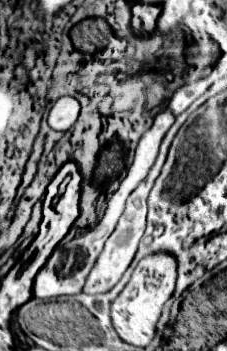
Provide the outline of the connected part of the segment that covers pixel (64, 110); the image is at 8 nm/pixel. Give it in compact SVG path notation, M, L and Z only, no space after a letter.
M65 96L53 104L47 122L53 130L67 132L77 122L77 116L79 116L79 102L73 96Z

